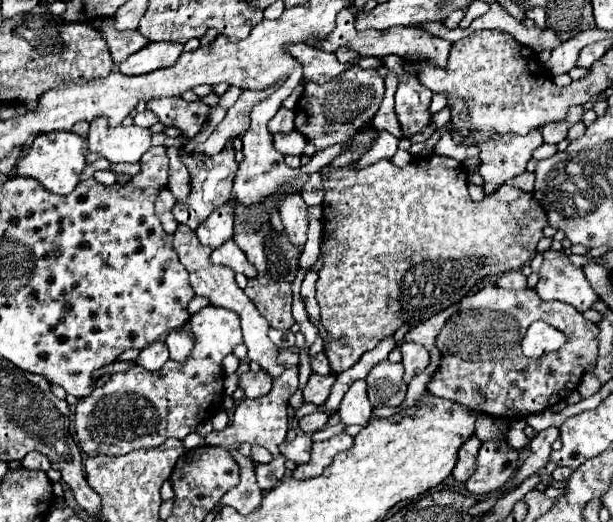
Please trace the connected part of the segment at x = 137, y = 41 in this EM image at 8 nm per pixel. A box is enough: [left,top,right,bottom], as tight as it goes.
[91,17,149,65]

